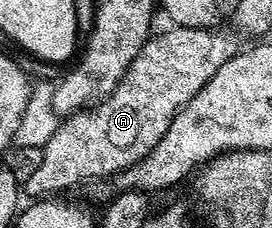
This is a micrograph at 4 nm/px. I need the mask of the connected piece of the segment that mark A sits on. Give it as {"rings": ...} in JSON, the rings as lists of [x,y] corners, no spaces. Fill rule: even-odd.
{"rings":[[[174,26],[170,30],[162,35],[154,34],[146,41],[135,61],[131,61],[127,73],[123,73],[112,95],[84,111],[74,111],[60,124],[57,134],[51,137],[51,141],[47,141],[43,149],[43,165],[39,165],[39,169],[35,169],[31,177],[27,177],[23,185],[24,194],[26,191],[33,195],[31,197],[53,197],[58,194],[56,191],[65,191],[76,183],[89,183],[92,179],[103,178],[104,175],[118,175],[120,171],[127,170],[143,157],[147,157],[147,153],[151,153],[163,133],[167,133],[171,121],[188,105],[191,97],[195,97],[195,93],[199,93],[199,89],[203,89],[203,85],[207,85],[207,81],[215,77],[217,70],[239,50],[238,44],[233,44],[232,37],[224,35],[218,29]]]}

